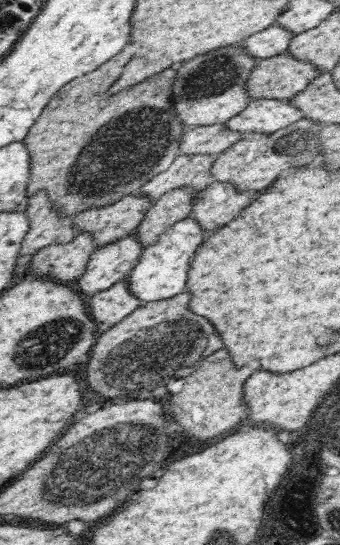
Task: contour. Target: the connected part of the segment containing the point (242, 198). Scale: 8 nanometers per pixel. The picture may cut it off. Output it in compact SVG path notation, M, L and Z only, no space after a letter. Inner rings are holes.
M214 182L212 186L202 190L199 200L194 204L192 216L198 218L204 228L214 232L214 226L232 222L244 208L252 204L252 194L258 192L240 189L229 182Z

